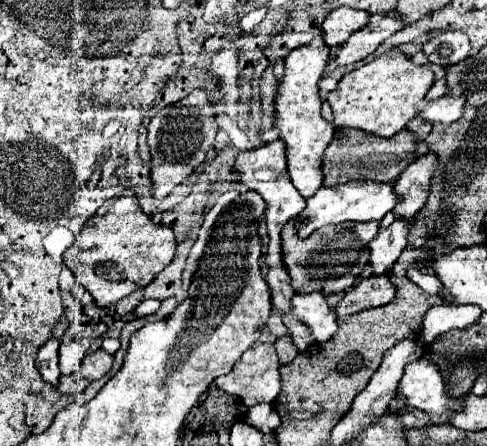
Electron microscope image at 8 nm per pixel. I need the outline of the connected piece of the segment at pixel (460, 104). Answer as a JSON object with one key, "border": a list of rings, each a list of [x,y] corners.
{"border":[[[443,96],[439,100],[429,102],[417,116],[431,126],[435,126],[435,124],[447,126],[447,124],[459,120],[459,116],[463,114],[463,108],[465,108],[465,100],[467,100],[465,96],[459,96],[459,98]]]}

